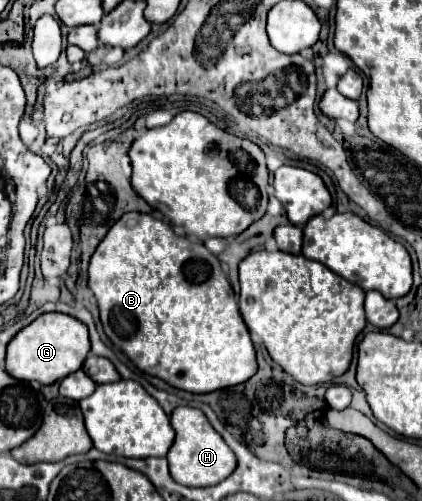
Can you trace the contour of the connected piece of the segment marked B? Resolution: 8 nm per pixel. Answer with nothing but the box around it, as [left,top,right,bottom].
[88,213,258,393]

